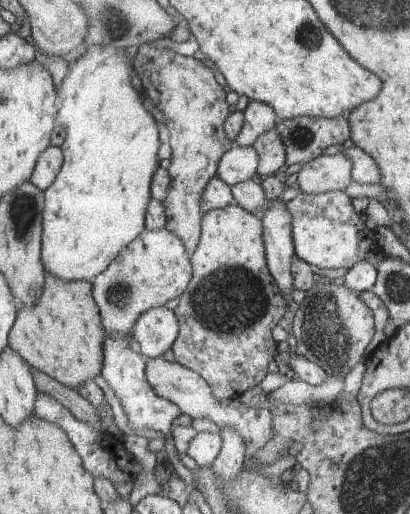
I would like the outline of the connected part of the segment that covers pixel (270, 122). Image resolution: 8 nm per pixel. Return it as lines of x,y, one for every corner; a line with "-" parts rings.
250,101
245,110
245,127
236,144
240,147
253,147
263,133
273,130
277,124
276,114
269,105

